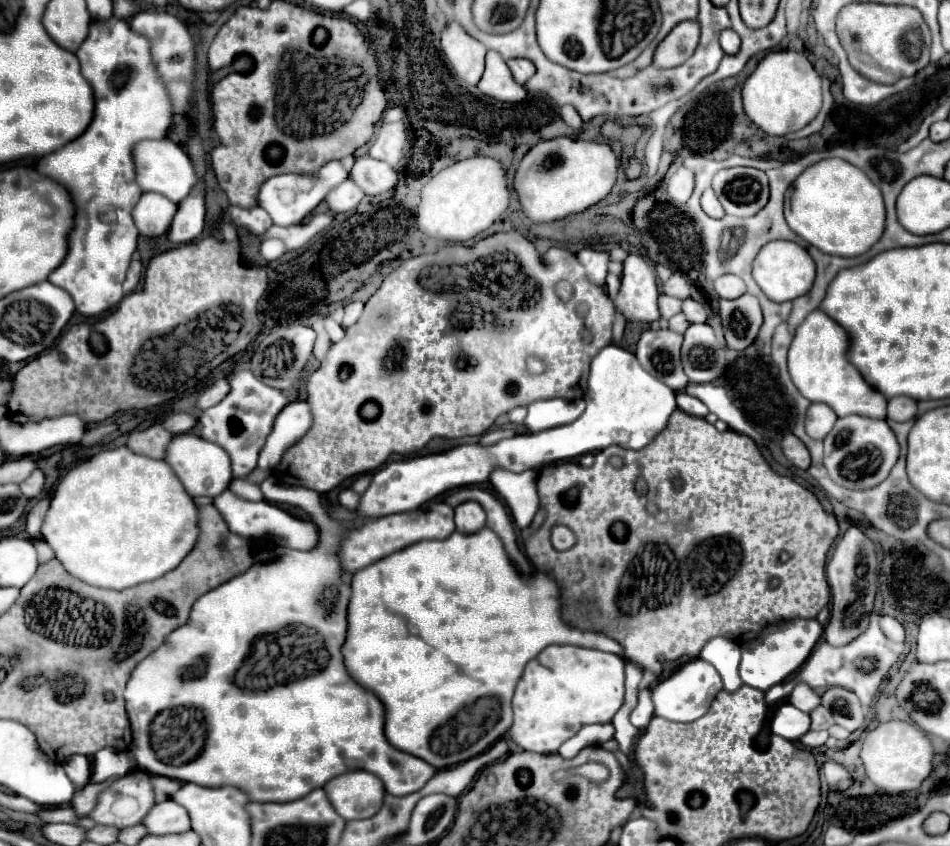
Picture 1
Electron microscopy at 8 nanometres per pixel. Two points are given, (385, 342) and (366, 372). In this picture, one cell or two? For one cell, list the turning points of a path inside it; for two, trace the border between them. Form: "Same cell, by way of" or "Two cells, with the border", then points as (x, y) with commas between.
Same cell, by way of (369, 353)

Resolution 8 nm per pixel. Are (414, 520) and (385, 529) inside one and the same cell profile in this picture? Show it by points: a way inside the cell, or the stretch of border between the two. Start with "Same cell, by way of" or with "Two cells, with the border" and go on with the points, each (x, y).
Same cell, by way of (388, 531)

